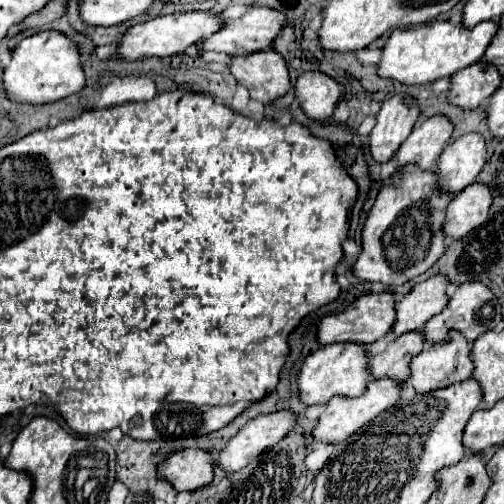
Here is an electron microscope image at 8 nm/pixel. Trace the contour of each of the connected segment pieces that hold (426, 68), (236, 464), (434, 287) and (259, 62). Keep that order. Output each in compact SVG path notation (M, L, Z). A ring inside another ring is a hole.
M442 20L402 30L398 28L390 34L382 48L382 58L378 62L376 74L380 78L390 78L406 86L428 84L438 78L450 78L454 72L482 60L484 50L488 48L488 42L492 40L496 28L496 22L480 22L468 30L462 24L450 24Z
M274 412L250 420L238 434L226 442L214 460L226 472L236 472L258 458L266 448L280 442L294 428L292 412Z
M442 274L416 284L402 300L396 302L396 320L392 324L390 334L402 336L406 332L422 328L432 316L436 316L446 306L446 288L448 280Z
M274 50L238 56L234 58L230 72L238 84L250 90L250 98L262 104L282 98L290 90L286 62Z

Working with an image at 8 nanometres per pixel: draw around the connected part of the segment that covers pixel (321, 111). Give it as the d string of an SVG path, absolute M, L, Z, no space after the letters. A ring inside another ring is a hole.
M304 72L296 80L296 98L308 118L328 120L342 98L342 86L322 72Z

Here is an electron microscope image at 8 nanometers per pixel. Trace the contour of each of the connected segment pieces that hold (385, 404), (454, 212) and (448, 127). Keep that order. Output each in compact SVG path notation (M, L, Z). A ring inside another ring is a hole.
M384 378L384 380L370 380L366 384L366 392L358 398L334 396L332 400L328 400L324 412L320 414L318 424L312 430L312 438L318 440L318 442L326 442L326 444L334 444L334 442L342 442L342 440L350 438L358 428L362 428L364 424L374 420L382 410L396 404L398 398L400 398L400 392L402 392L400 386L396 386L392 380Z
M474 182L472 186L464 188L464 192L460 192L460 196L454 196L446 208L444 236L450 236L454 240L464 238L470 230L486 220L490 204L492 196L484 184Z
M432 116L420 122L396 152L396 172L408 164L416 164L420 170L430 170L450 140L452 130L454 126L444 116Z

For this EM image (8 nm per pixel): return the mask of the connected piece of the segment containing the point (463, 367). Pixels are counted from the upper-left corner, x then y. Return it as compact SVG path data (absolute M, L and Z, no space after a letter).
M450 332L450 342L436 344L424 348L418 356L410 362L410 384L416 392L426 394L438 388L446 388L458 382L464 382L472 376L472 360L470 360L470 344L460 332Z

